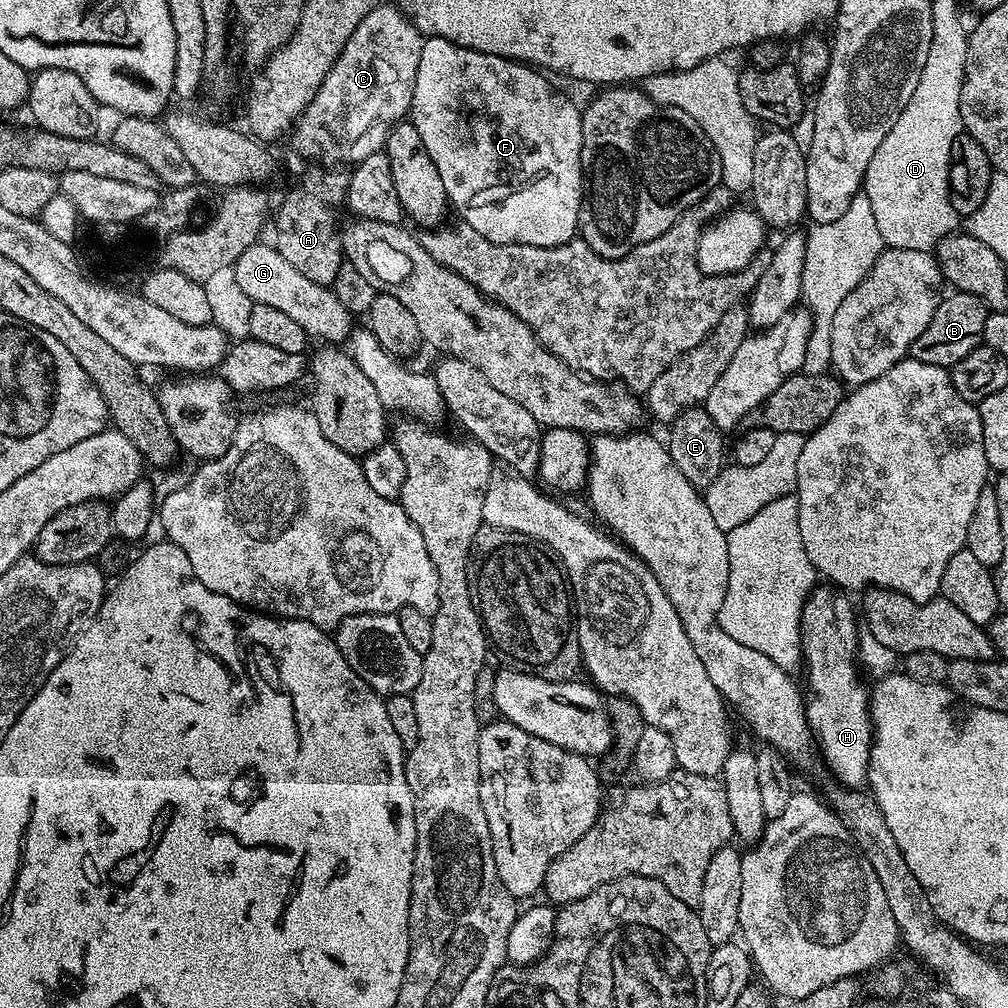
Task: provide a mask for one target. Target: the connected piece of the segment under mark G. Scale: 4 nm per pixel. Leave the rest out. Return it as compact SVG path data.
M257 242L249 246L245 252L238 257L234 265L238 286L245 291L253 304L265 304L275 306L278 310L283 310L292 321L298 322L302 330L308 333L309 337L316 336L320 342L327 342L336 346L349 339L349 335L354 328L353 317L338 302L338 298L332 293L331 287L310 282L271 243Z

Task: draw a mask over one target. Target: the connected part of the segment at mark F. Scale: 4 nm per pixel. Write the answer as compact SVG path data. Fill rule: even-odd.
M429 36L422 46L422 58L418 58L418 70L414 78L414 98L410 109L410 119L418 130L418 135L426 145L426 154L434 160L439 177L448 195L448 203L460 211L459 219L469 224L478 234L490 238L495 244L529 244L553 248L567 244L577 235L580 226L580 200L584 197L584 171L580 165L582 154L582 112L568 96L552 89L549 77L543 71L518 60L508 60L505 56L486 54L458 46L441 36Z

